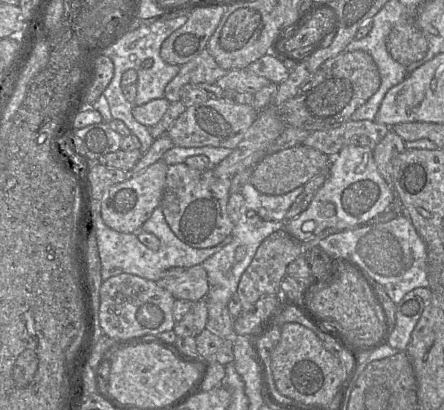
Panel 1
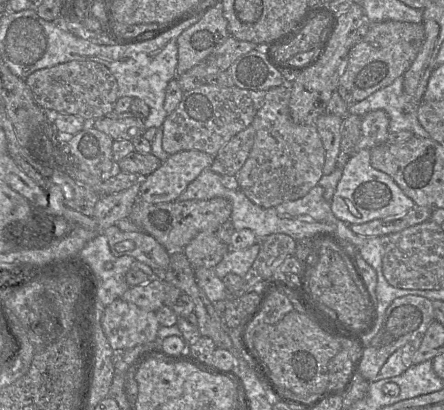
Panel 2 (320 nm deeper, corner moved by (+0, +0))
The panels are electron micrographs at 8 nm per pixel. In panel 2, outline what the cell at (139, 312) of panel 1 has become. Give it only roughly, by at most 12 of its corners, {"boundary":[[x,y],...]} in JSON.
{"boundary":[[121,298],[101,325],[113,351],[159,343],[155,312]]}

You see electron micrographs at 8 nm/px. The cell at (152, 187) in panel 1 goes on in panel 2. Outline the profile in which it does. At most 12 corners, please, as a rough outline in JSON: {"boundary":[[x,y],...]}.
{"boundary":[[169,155],[145,177],[139,200],[177,200],[214,157]]}

